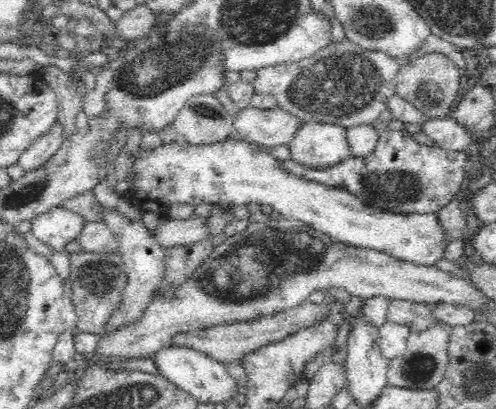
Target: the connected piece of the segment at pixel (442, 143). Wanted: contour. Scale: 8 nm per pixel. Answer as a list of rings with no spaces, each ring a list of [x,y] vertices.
[[[447,116],[428,120],[421,124],[421,129],[435,145],[445,150],[464,151],[475,141],[474,131]]]

